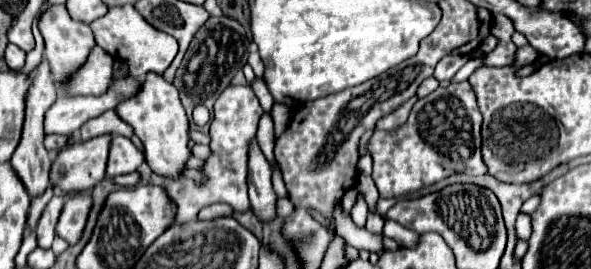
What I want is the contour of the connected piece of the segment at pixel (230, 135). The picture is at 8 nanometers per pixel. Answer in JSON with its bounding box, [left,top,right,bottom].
[164,86,264,224]

